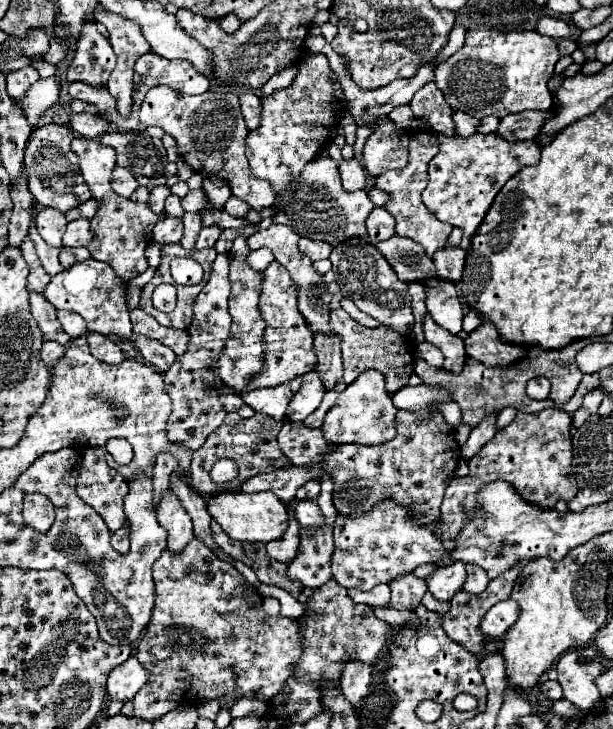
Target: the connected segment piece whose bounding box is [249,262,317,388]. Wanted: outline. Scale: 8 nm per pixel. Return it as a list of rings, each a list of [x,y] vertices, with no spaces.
[[[271,262],[263,270],[263,290],[259,298],[259,310],[263,320],[267,320],[265,328],[265,366],[261,374],[257,374],[249,388],[259,386],[277,386],[289,382],[291,378],[305,374],[317,364],[317,356],[313,350],[313,334],[307,330],[307,322],[297,308],[299,288],[291,282],[291,276],[279,262]]]

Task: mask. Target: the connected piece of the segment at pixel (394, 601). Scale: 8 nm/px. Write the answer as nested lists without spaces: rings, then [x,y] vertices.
[[[413,574],[403,576],[395,582],[389,584],[391,586],[391,602],[389,606],[395,610],[407,610],[407,608],[415,608],[421,604],[423,594],[427,592],[427,584],[419,578],[415,578]]]

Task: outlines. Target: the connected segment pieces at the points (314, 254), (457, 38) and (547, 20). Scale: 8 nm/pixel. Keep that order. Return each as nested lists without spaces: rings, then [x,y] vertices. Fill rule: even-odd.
[[[301,238],[299,240],[299,250],[303,254],[307,254],[311,260],[321,260],[321,258],[329,258],[333,246],[323,242],[323,240],[309,240],[309,238]]]
[[[459,22],[459,24],[455,24],[455,28],[451,30],[447,46],[435,56],[435,60],[447,60],[449,56],[453,56],[453,54],[463,46],[463,40],[465,40],[465,26]]]
[[[545,16],[537,22],[537,28],[535,28],[541,36],[549,36],[549,38],[555,38],[555,40],[563,40],[563,38],[569,38],[571,36],[571,26],[565,22],[565,20],[559,20],[559,18],[553,18],[553,16]]]

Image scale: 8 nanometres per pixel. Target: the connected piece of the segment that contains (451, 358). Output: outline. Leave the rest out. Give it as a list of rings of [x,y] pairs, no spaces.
[[[425,316],[423,320],[423,330],[425,330],[425,342],[433,344],[439,348],[445,356],[445,368],[459,372],[467,354],[465,354],[465,344],[459,336],[453,336],[449,330],[443,330],[439,324],[431,320],[431,316]]]

